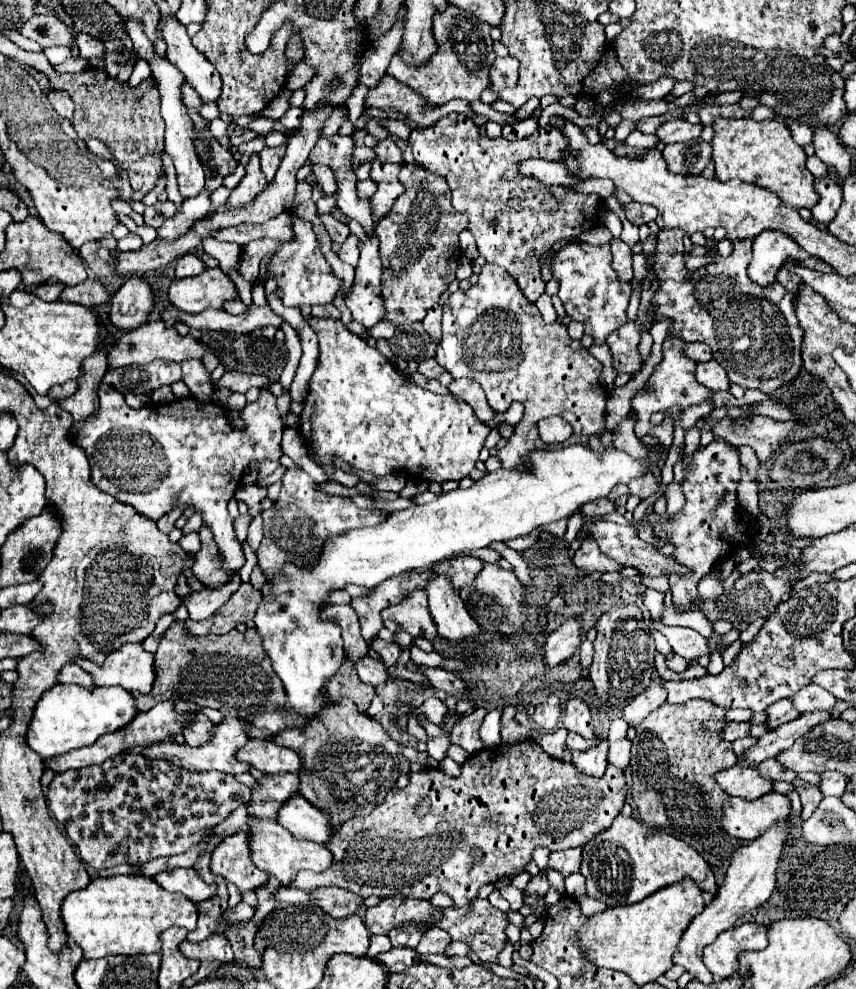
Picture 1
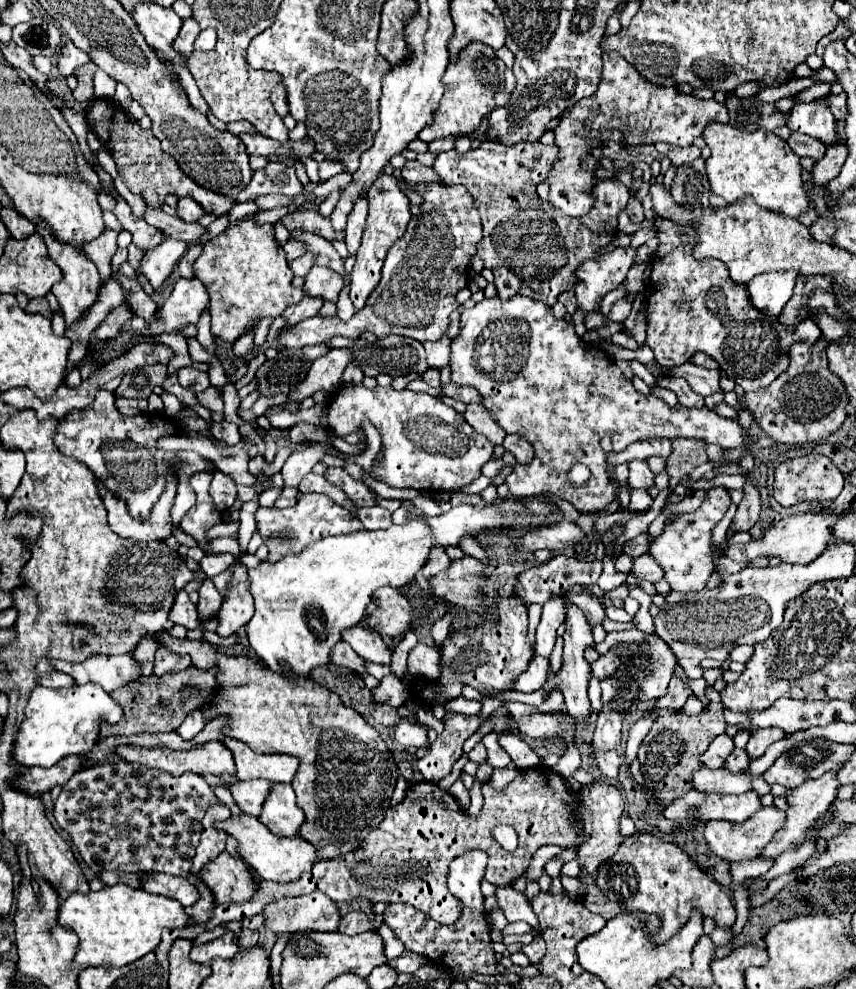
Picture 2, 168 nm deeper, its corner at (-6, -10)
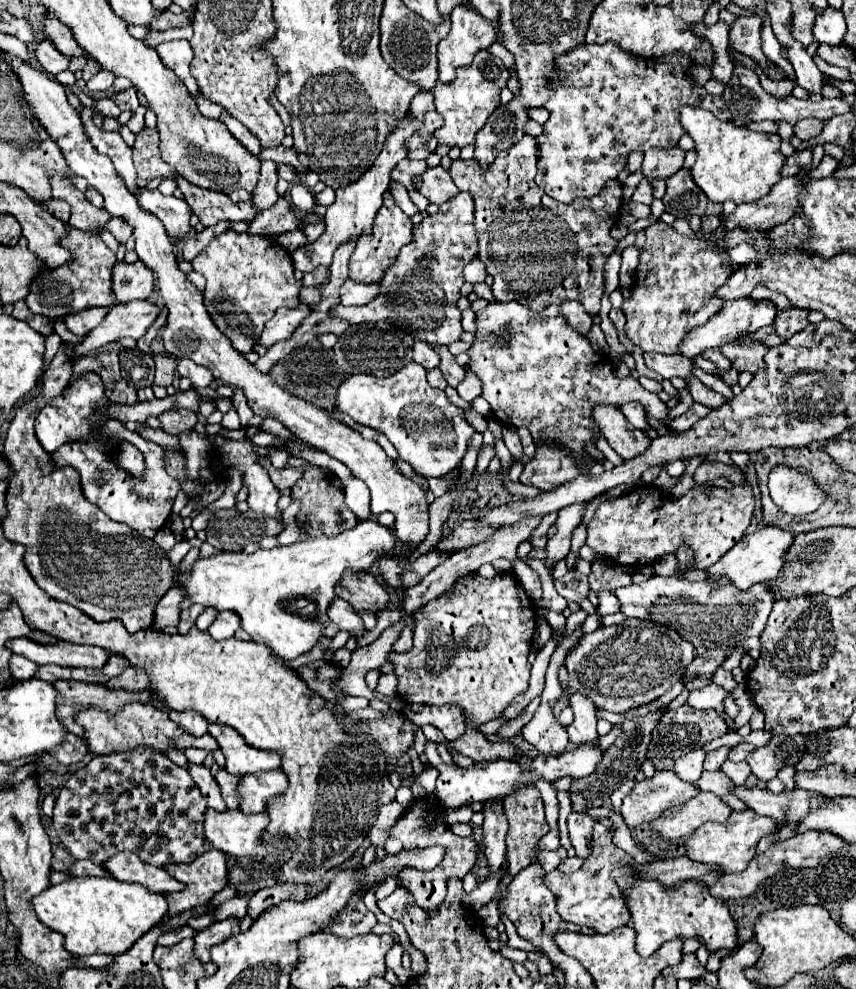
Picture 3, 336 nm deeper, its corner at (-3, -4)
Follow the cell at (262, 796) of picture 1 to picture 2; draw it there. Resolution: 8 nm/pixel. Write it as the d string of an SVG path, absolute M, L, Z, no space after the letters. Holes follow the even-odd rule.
M252 779L252 781L236 781L230 791L234 797L234 803L248 815L258 817L264 805L264 799L268 799L268 791L272 791L274 783L268 783L266 779Z

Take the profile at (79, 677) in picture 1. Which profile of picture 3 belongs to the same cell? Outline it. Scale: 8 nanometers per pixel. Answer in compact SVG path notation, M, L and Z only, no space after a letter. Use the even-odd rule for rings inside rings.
M13 655L13 657L9 659L9 671L11 671L11 675L17 677L19 681L31 679L31 677L35 675L37 667L39 667L39 665L33 665L29 659L23 659L23 657L19 657L19 655Z

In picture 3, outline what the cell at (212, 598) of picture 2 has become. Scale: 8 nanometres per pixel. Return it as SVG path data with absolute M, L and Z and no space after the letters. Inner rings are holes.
M191 605L189 609L185 609L185 611L181 613L181 621L179 621L179 625L177 625L179 633L189 633L189 629L195 625L195 619L197 619L203 611L205 611L205 607L201 607L201 605Z

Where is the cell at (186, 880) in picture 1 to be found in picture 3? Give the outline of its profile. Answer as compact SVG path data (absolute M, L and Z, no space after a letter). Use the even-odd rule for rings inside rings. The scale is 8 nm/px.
M121 851L113 857L109 857L109 861L103 861L101 865L105 867L105 871L111 877L125 881L125 883L141 883L143 887L147 887L153 893L181 891L185 887L183 883L175 881L165 869L149 865L129 851Z

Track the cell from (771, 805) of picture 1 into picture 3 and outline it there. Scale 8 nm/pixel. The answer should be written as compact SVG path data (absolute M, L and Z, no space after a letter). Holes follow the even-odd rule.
M751 809L733 811L725 823L705 823L697 831L693 831L685 841L685 851L691 861L717 867L717 873L741 873L753 859L755 847L761 837L769 835L773 829L775 821L769 817L757 815Z

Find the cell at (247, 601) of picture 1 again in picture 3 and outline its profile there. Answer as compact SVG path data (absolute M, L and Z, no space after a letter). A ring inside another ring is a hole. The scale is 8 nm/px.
M127 667L121 675L109 679L109 681L105 683L107 689L111 689L111 687L113 687L113 689L127 689L129 693L141 691L141 689L145 689L147 685L149 685L149 679L147 679L145 671L143 671L143 669L133 669L133 667Z

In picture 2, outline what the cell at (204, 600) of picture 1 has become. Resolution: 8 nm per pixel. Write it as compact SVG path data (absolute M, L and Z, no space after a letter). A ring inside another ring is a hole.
M180 591L176 595L176 603L170 611L170 619L178 625L184 625L186 629L198 629L202 627L202 619L200 619L200 613L196 609L196 605L188 599L188 593L186 591Z

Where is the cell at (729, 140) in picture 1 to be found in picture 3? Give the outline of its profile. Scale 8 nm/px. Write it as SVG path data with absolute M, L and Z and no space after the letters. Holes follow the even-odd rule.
M685 105L679 113L681 127L695 141L697 159L691 167L693 181L709 197L709 201L723 203L727 199L735 203L757 201L781 181L781 167L785 157L779 151L781 137L777 133L755 133L745 127L735 127L731 121L719 121L713 113Z

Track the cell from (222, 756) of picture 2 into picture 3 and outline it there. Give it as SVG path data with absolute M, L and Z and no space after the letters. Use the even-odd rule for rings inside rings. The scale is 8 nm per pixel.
M129 703L125 705L121 711L117 711L115 715L109 715L97 707L89 707L85 711L77 713L77 723L83 727L83 741L87 743L87 747L95 753L95 755L107 755L107 753L115 753L115 751L125 751L125 749L133 749L137 745L149 745L153 747L154 752L163 753L165 747L181 748L186 750L189 747L214 752L219 749L217 741L213 737L203 735L203 737L194 737L184 731L179 726L174 726L165 709L159 709L151 703Z

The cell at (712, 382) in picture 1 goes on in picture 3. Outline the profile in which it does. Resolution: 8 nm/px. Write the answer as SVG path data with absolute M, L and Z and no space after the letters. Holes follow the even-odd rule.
M643 353L643 359L645 359L645 365L657 371L663 379L673 379L673 377L687 379L687 375L691 375L695 367L691 359L685 359L679 355L667 357L667 355L657 355L657 353Z

